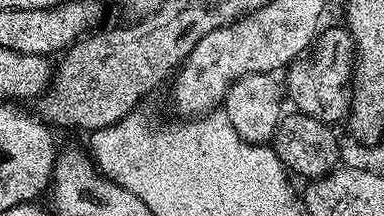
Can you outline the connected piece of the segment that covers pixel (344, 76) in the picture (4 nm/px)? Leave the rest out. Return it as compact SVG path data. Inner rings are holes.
M346 26L320 30L306 57L286 68L285 99L300 115L308 115L322 123L338 124L338 119L346 120L351 109L353 90L353 64L355 62L355 42Z

